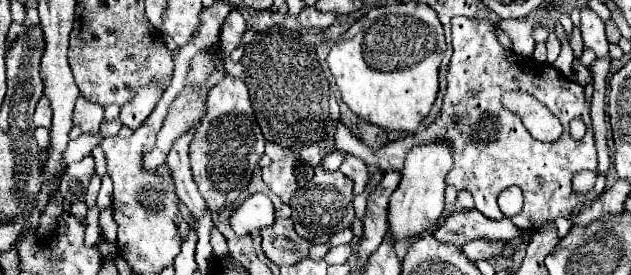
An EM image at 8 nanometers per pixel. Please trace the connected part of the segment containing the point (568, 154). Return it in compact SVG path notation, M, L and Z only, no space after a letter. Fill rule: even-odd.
M452 18L452 44L454 54L448 66L448 90L444 96L442 114L436 122L432 122L420 134L390 142L378 150L366 146L350 132L348 126L336 122L336 150L358 156L368 166L400 172L404 166L404 156L412 146L428 140L452 140L454 166L446 176L446 184L452 184L456 190L470 190L476 210L490 220L504 218L496 202L498 194L510 186L520 186L524 192L524 208L510 220L518 230L528 232L538 230L542 224L556 220L558 216L578 214L584 204L596 200L600 192L604 192L604 174L598 172L590 102L584 98L584 88L564 78L552 64L538 64L534 58L524 58L512 50L506 50L494 36L490 20ZM504 92L526 92L538 98L562 122L562 136L556 142L534 140L520 118L502 106ZM574 118L580 118L586 124L586 134L580 140L570 136L570 122ZM452 120L458 120L458 126L454 126ZM582 170L590 170L598 178L590 192L576 194L572 190L572 178Z

